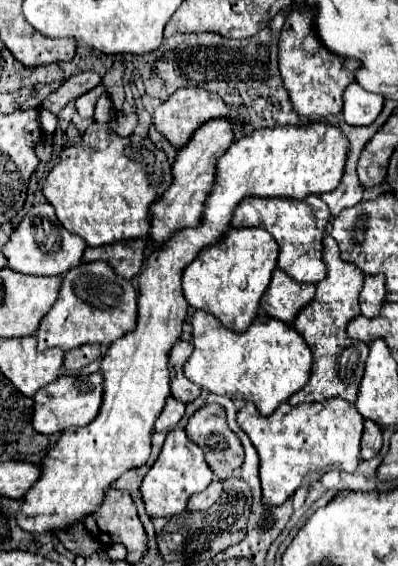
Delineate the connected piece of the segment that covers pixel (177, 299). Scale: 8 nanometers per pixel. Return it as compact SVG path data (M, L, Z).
M314 122L308 128L284 126L284 128L260 128L254 130L250 136L244 136L228 148L218 164L216 164L216 178L214 186L204 202L202 220L196 228L178 230L172 234L158 250L152 250L146 258L146 266L140 272L140 294L138 294L138 328L122 336L118 342L110 344L100 372L104 378L104 392L102 392L102 408L98 416L86 428L68 428L62 432L56 446L46 454L42 460L42 476L24 496L24 504L18 512L18 524L32 534L42 534L46 530L66 528L74 522L84 520L92 514L104 500L104 492L110 488L114 480L118 480L124 472L132 468L140 468L146 464L150 456L150 438L154 432L154 422L160 416L166 398L170 396L170 370L168 370L168 352L174 342L182 334L182 324L188 318L188 302L182 294L182 272L184 268L208 246L222 242L226 232L230 230L230 220L236 206L244 198L290 198L290 200L304 200L310 194L324 194L334 190L340 184L344 162L348 152L348 140L340 128L330 126L326 122Z

